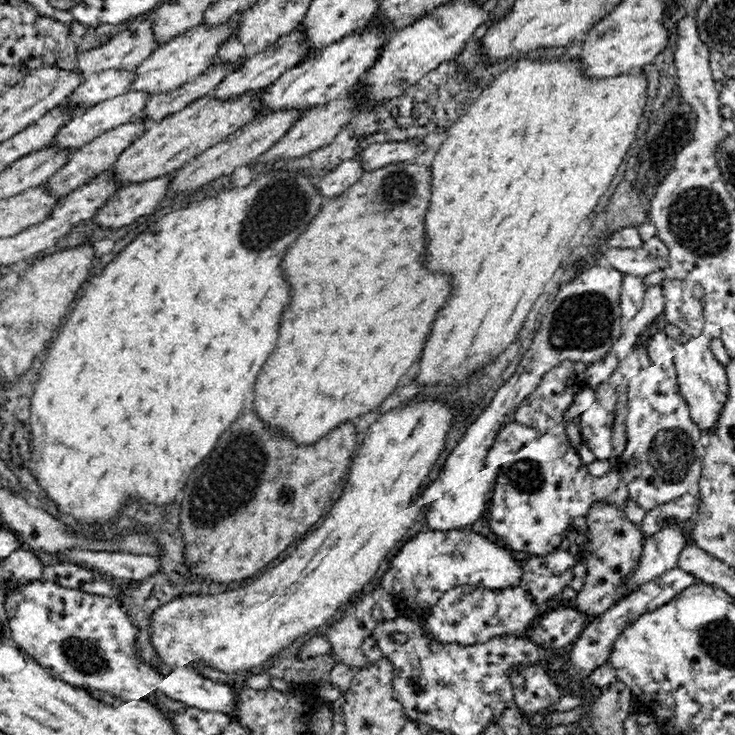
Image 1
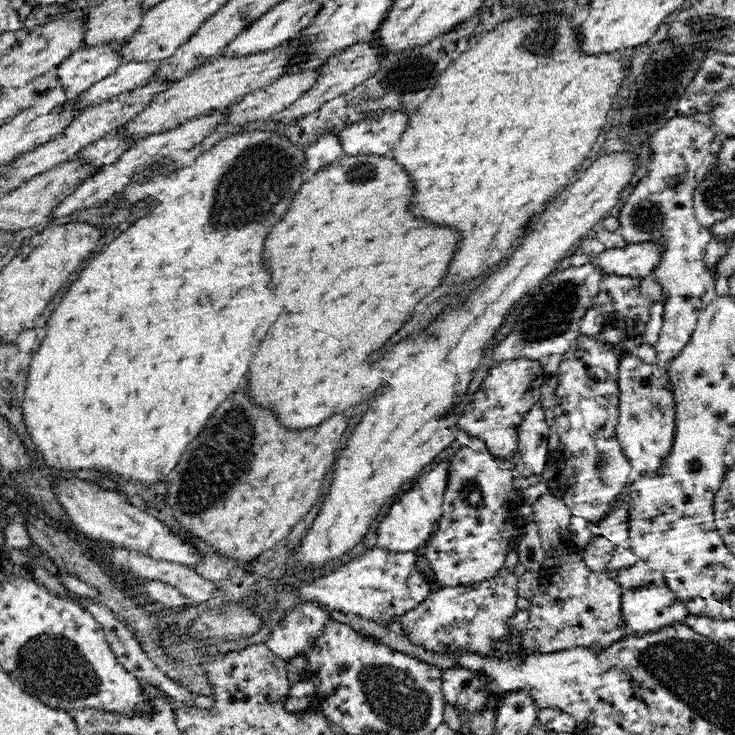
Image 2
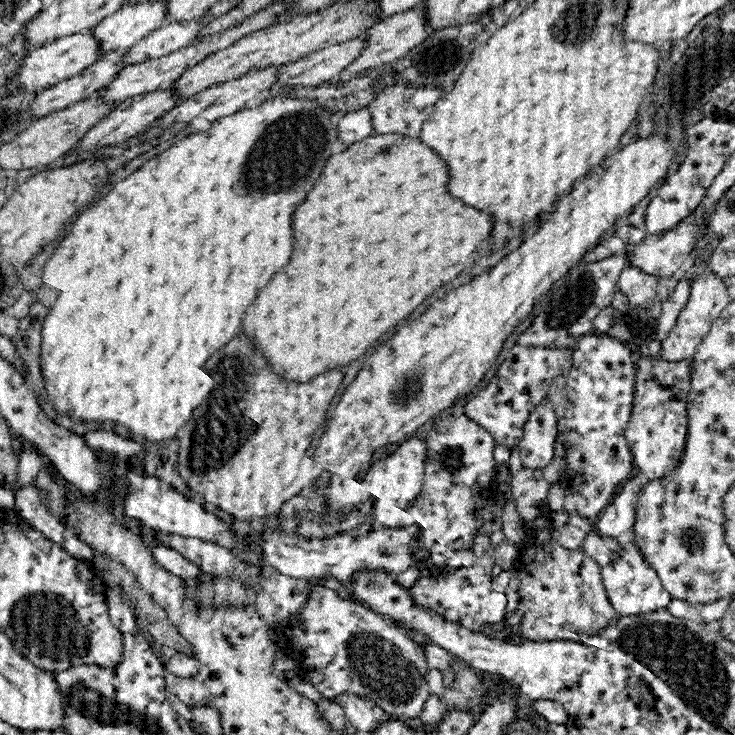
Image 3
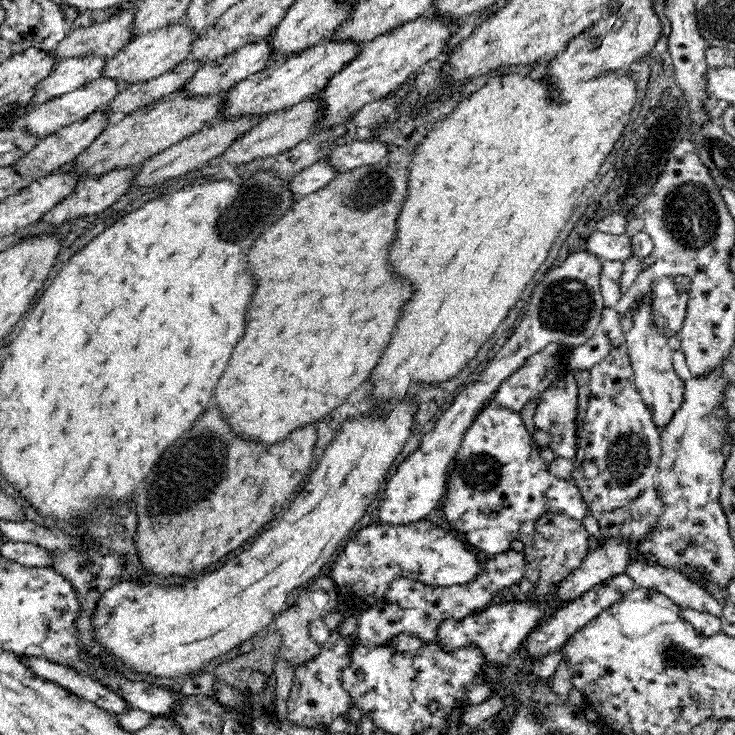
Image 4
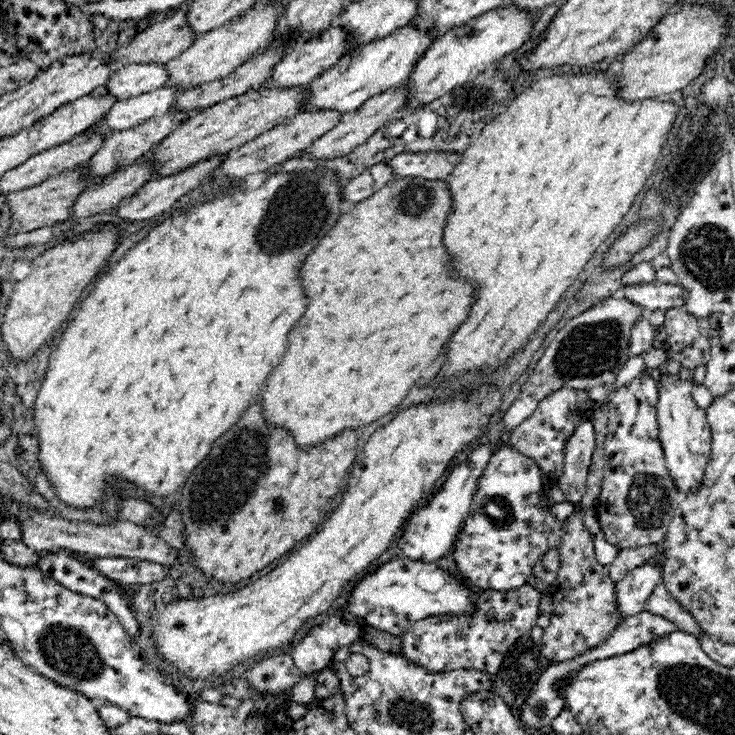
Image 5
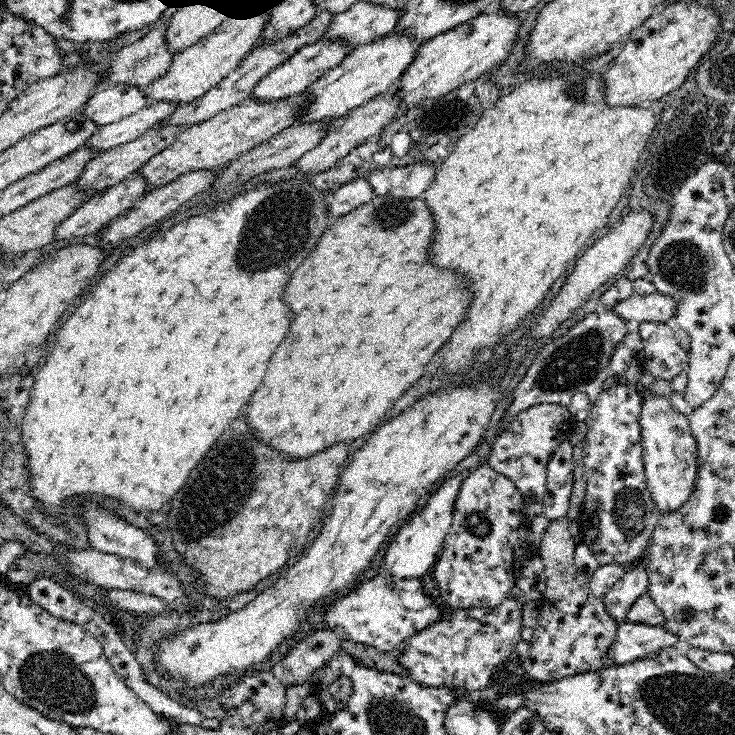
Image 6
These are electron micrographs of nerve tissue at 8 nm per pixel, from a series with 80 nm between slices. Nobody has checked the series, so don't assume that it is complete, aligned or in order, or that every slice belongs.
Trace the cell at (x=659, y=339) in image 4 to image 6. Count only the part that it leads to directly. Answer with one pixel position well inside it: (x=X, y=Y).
(x=670, y=449)

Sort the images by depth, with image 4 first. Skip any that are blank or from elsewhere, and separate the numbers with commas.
4, 1, 5, 6, 2, 3

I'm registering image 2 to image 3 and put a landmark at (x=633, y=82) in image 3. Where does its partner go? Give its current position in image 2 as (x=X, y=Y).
(x=606, y=86)

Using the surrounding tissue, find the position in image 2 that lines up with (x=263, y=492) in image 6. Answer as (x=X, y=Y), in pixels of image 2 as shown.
(x=259, y=472)

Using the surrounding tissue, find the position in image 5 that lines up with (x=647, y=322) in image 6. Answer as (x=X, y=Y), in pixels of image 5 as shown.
(x=670, y=310)

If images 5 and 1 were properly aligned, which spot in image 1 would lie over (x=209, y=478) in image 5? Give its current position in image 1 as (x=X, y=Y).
(x=212, y=473)

